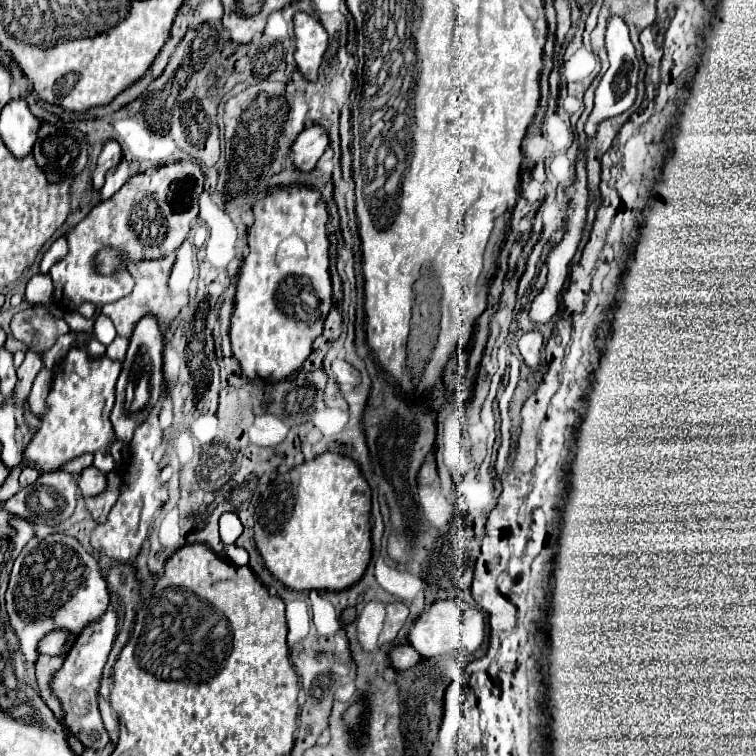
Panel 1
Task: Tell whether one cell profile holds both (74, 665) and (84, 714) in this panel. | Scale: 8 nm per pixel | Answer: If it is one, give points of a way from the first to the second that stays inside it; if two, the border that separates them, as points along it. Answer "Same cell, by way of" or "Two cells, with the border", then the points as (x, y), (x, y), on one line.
Same cell, by way of (71, 689)

